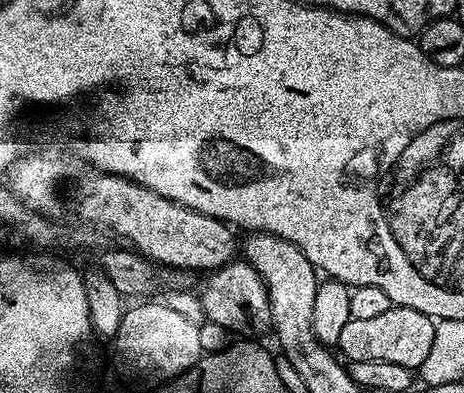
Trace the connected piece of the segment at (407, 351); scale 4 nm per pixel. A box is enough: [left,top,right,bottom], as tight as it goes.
[337,305,436,369]

